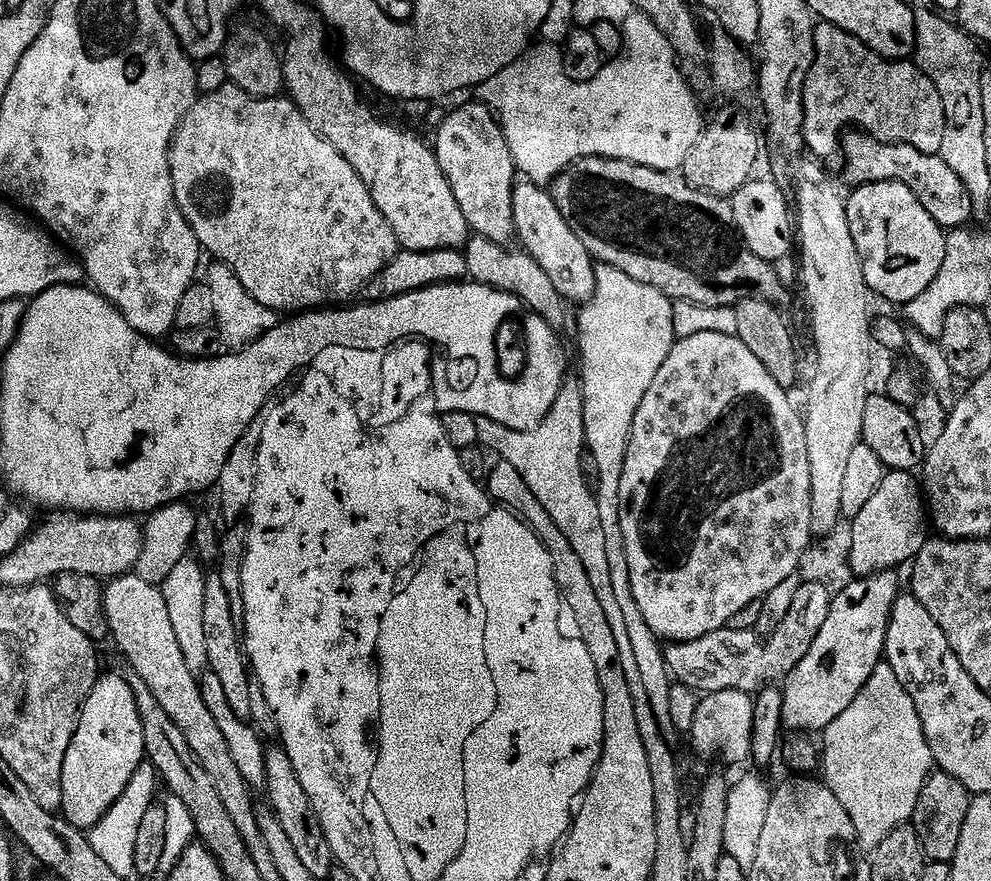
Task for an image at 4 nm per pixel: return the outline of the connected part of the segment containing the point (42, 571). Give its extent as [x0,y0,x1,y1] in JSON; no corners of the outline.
[3,512,144,590]

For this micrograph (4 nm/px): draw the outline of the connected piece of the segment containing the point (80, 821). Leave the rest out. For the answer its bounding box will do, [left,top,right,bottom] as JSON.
[62,675,145,830]

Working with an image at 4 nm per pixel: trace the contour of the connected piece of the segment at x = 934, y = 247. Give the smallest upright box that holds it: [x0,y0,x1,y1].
[846,180,947,306]

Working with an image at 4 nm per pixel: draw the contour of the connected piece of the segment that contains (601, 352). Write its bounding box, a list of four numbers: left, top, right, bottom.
[578,263,677,741]

